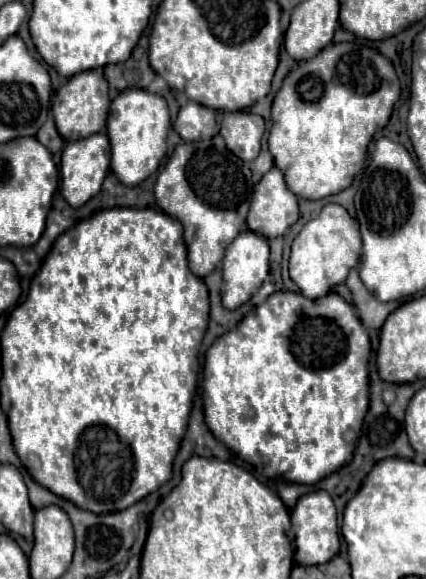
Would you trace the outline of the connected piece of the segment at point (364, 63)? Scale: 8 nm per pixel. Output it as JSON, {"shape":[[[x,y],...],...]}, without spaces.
{"shape":[[[340,42],[340,44],[330,44],[326,46],[326,50],[322,50],[318,56],[314,56],[312,60],[306,60],[306,62],[300,62],[282,82],[282,88],[278,90],[276,98],[274,98],[274,104],[272,104],[272,128],[270,128],[270,136],[268,136],[268,148],[270,148],[270,154],[274,156],[274,164],[284,172],[284,178],[286,178],[286,186],[290,186],[290,190],[294,190],[296,196],[300,198],[310,198],[310,200],[320,200],[320,198],[326,198],[326,196],[332,196],[332,194],[338,194],[342,190],[346,190],[350,184],[352,184],[352,178],[364,168],[364,162],[366,162],[366,150],[368,150],[368,144],[372,140],[372,136],[382,130],[388,120],[390,120],[390,114],[392,114],[392,108],[394,108],[394,102],[400,98],[400,82],[398,82],[398,76],[396,76],[396,70],[392,66],[392,62],[382,56],[380,52],[368,48],[368,46],[362,46],[362,44],[352,44],[352,42]]]}

